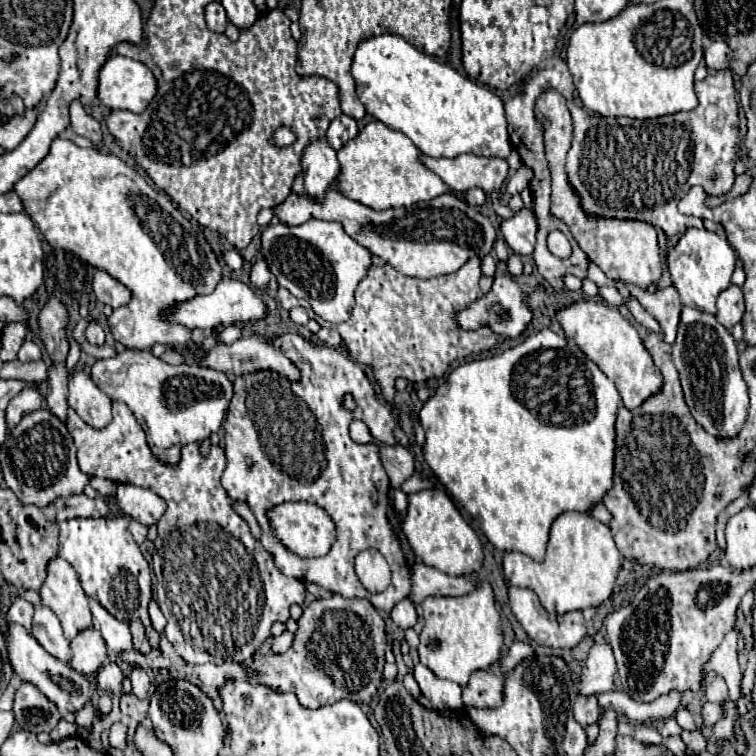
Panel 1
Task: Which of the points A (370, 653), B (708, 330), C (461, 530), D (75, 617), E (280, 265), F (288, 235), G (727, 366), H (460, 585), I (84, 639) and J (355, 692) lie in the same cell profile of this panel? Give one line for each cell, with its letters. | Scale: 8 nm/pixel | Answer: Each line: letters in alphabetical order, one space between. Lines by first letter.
A J
B G
C
D
E F
H
I

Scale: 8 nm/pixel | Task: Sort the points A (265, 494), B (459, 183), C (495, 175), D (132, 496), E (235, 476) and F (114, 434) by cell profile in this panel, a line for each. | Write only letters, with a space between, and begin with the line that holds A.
A E
B C
D
F

